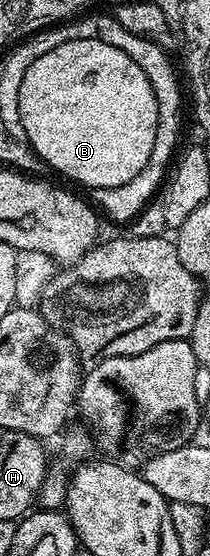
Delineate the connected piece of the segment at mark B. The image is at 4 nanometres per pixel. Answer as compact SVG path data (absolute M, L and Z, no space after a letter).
M73 39L64 45L56 45L52 53L44 53L37 61L32 61L28 65L28 73L24 73L24 81L20 85L20 101L18 108L22 114L22 124L26 134L25 142L46 163L47 168L55 169L62 175L67 175L70 179L75 179L78 183L83 183L86 189L96 187L115 187L124 185L148 165L148 157L152 157L152 145L156 145L156 125L158 124L158 106L156 105L156 93L152 93L152 85L148 85L148 77L144 77L144 69L128 57L116 45L108 45L99 39Z

